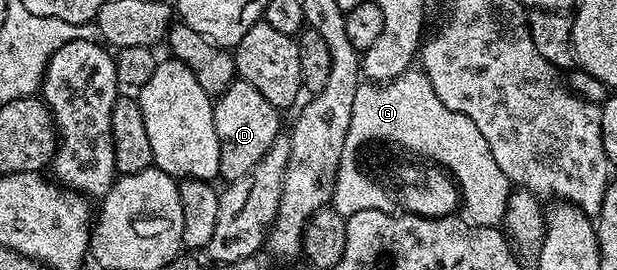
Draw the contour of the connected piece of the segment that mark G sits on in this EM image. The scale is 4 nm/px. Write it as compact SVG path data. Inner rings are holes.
M419 68L406 70L401 77L388 82L360 85L359 91L353 96L353 120L349 120L349 132L345 135L345 148L341 151L341 164L337 168L335 191L331 197L333 209L337 213L346 216L353 212L388 209L388 187L384 183L375 183L374 180L365 176L356 168L354 162L355 149L359 143L367 146L368 143L375 142L377 137L443 167L455 179L461 191L461 202L465 210L467 206L465 214L471 225L498 227L506 219L507 201L511 195L513 183L507 179L505 172L501 172L497 160L493 160L493 152L489 152L489 144L485 144L485 136L481 136L477 124L473 124L469 116L461 116L461 112L453 112L453 108L445 108L437 92L433 92L433 84L429 84L427 75Z

